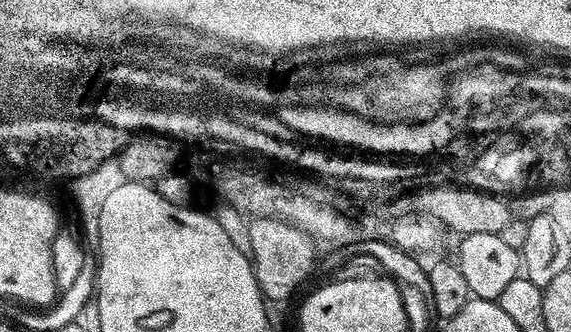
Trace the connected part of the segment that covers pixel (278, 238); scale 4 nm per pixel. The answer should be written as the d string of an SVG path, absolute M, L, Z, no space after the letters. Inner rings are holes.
M256 217L249 225L249 241L253 244L250 259L255 267L255 279L266 301L285 302L291 293L311 274L317 262L317 246L310 235L293 223L277 218Z

